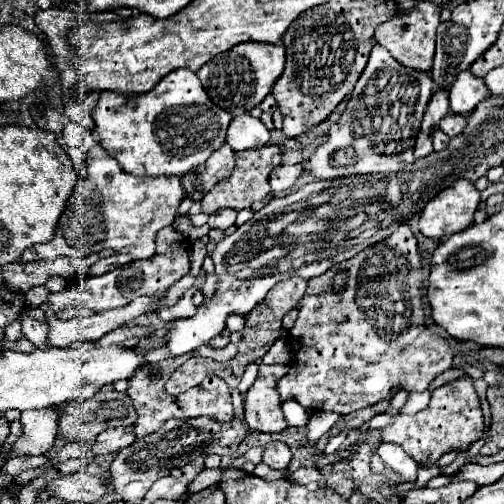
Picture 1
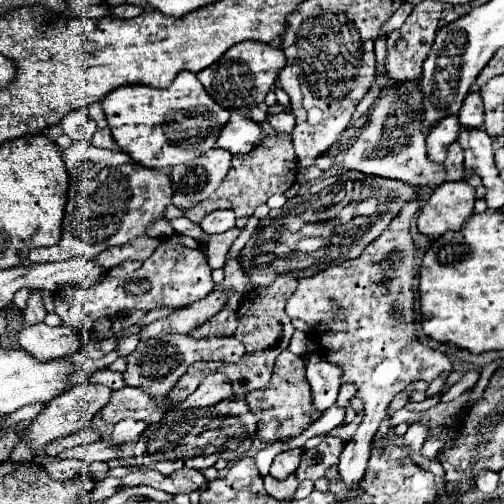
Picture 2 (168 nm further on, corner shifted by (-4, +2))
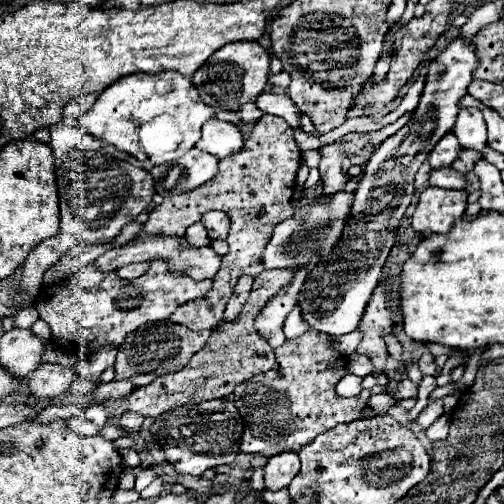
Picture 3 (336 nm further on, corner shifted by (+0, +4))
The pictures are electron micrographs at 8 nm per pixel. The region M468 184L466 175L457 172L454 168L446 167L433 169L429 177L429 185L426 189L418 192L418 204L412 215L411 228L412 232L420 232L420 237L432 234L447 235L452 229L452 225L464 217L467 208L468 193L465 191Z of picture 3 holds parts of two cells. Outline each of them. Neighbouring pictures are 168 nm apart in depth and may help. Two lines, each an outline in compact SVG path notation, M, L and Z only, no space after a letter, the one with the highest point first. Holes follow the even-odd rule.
M446 167L433 169L429 177L429 185L451 190L466 190L468 180L466 175L457 172L454 168Z
M428 185L426 189L421 189L418 192L418 204L412 215L411 228L412 232L420 232L420 237L429 236L432 234L447 235L447 232L452 229L452 225L464 217L467 208L468 193L465 190L451 190Z

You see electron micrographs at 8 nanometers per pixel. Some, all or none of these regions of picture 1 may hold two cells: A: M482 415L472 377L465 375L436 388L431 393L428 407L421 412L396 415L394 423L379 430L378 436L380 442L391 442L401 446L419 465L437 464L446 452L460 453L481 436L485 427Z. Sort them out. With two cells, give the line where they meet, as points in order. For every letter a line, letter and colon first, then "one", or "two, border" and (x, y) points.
A: one

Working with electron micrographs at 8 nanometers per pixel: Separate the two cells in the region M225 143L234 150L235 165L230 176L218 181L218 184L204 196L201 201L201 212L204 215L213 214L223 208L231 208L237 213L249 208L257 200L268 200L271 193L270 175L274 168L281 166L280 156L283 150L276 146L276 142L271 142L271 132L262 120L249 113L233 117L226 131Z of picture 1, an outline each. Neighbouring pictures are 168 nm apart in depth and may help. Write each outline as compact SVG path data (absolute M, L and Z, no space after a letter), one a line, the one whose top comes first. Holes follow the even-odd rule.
M249 113L233 117L225 137L225 143L235 152L256 149L271 142L271 132L260 118Z
M269 142L263 147L235 152L235 165L232 173L225 180L218 181L212 190L206 193L201 201L202 214L209 215L223 208L231 208L236 213L249 208L253 202L268 200L271 193L270 175L274 168L281 166L283 150L276 146L276 142Z

